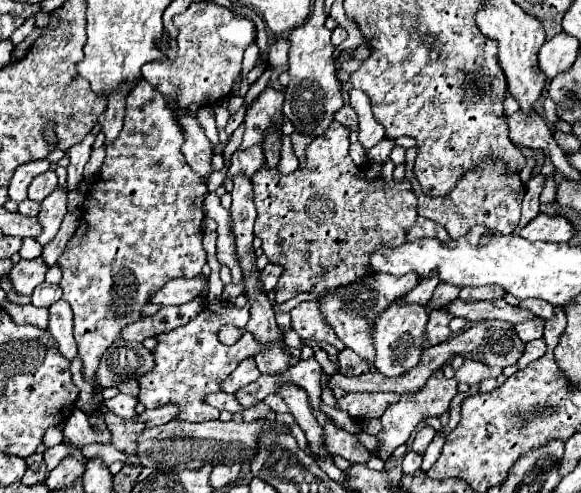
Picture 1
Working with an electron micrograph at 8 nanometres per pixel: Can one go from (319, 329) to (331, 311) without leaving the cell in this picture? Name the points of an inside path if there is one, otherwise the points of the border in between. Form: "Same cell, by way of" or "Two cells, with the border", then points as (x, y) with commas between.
Two cells, with the border (319, 303), (319, 310), (325, 319), (326, 325), (334, 330), (336, 337), (345, 345), (345, 348)

